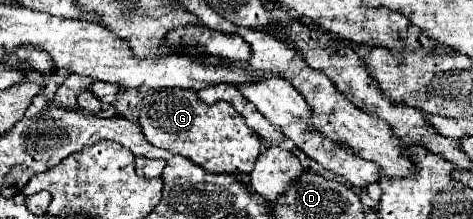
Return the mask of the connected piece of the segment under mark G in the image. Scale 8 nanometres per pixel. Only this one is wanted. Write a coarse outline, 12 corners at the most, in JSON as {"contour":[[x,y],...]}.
{"contour":[[165,88],[141,104],[157,148],[249,174],[259,134],[229,106]]}

